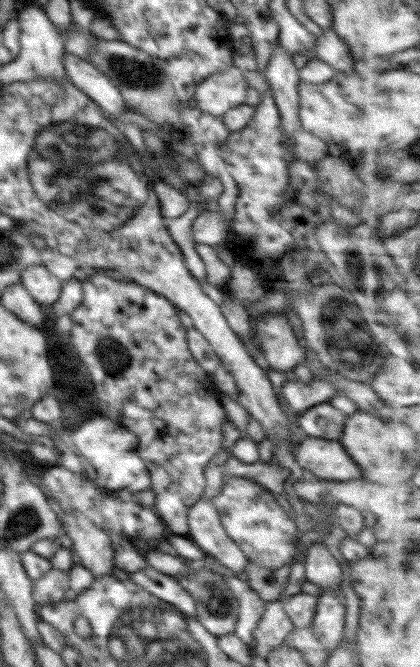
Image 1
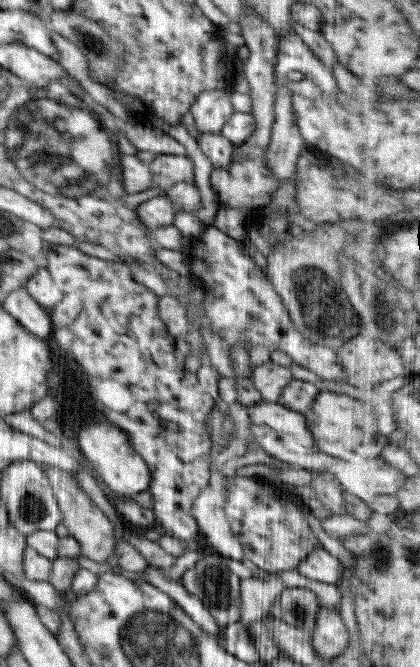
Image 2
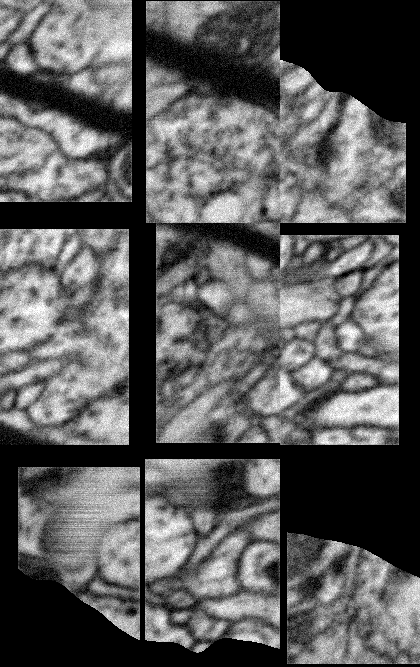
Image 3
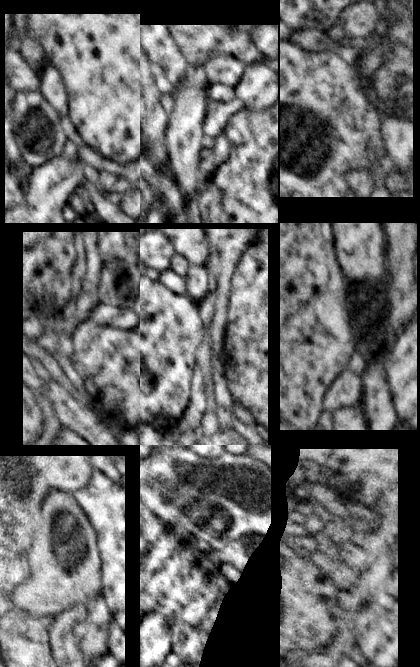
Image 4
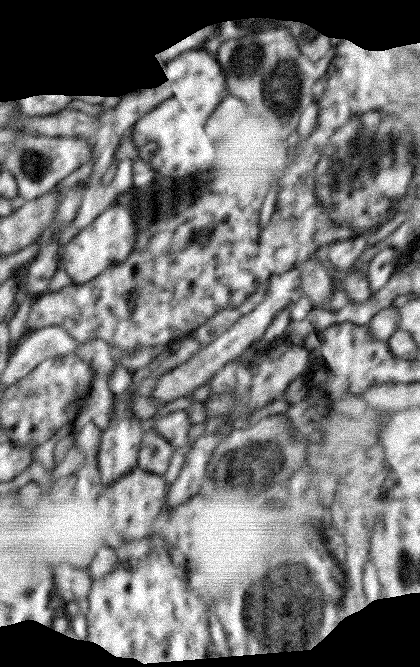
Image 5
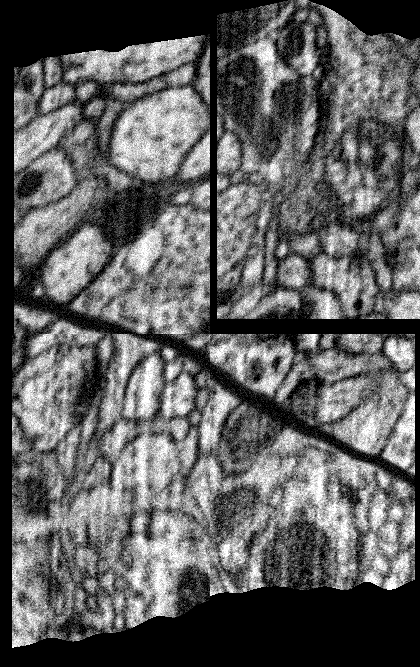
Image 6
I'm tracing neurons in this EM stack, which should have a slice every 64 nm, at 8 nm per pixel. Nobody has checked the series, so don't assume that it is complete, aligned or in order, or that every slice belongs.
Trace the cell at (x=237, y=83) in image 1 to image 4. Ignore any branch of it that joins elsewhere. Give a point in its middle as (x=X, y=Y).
(x=258, y=88)

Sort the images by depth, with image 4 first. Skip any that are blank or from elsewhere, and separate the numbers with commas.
4, 6, 3, 2, 5, 1

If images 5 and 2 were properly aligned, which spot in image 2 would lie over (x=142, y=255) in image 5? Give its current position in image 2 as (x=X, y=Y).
(x=127, y=412)

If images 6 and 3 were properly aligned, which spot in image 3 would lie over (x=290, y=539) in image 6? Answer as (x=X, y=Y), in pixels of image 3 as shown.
(x=398, y=135)

